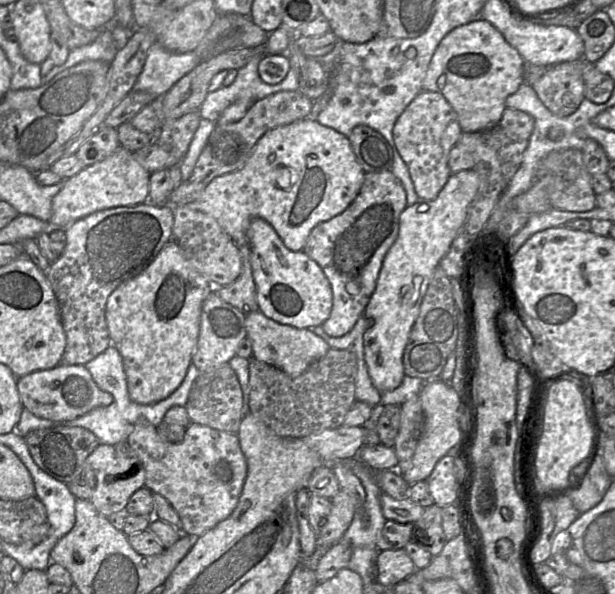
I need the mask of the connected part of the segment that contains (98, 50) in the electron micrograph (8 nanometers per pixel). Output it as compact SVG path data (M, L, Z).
M103 27L96 40L88 45L70 50L64 70L86 60L112 63L118 51L118 43L110 30Z

